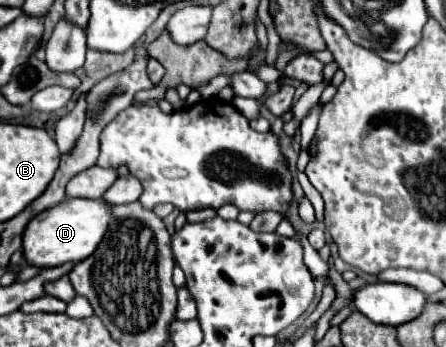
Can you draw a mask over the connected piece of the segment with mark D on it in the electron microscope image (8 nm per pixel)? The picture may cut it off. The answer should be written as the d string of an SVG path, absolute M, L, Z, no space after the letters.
M65 198L57 206L39 212L23 232L23 256L27 264L49 268L61 266L65 262L81 262L85 256L91 256L105 234L105 226L109 224L109 210L111 206L105 204L101 198Z

